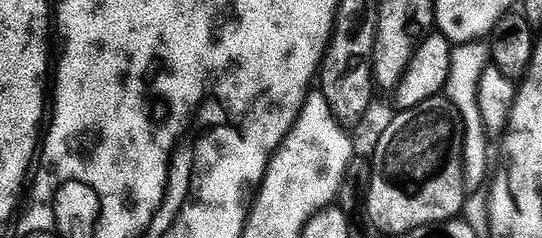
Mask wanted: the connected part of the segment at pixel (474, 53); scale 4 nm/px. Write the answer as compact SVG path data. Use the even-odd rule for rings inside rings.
M487 42L458 43L452 48L450 57L450 77L446 94L458 109L460 120L464 123L464 190L485 190L488 175L488 146L490 140L482 125L482 113L478 113L478 85L482 81L482 73L490 66L490 47Z

